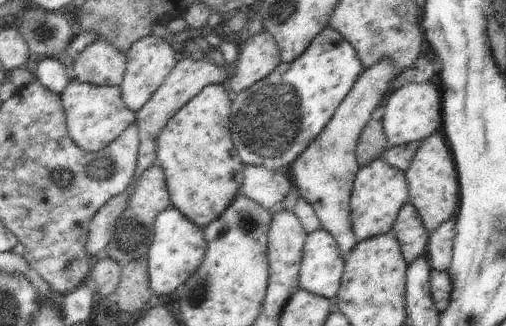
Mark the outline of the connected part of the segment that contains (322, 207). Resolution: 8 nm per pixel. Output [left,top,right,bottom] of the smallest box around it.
[290,58,400,256]

